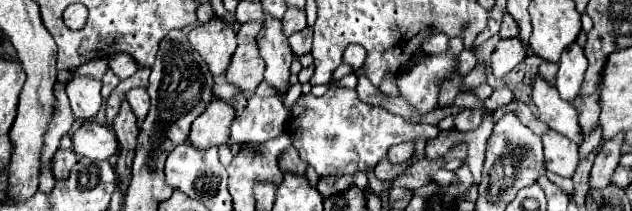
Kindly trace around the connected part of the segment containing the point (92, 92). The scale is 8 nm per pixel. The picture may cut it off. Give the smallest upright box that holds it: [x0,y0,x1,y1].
[66,76,102,118]

